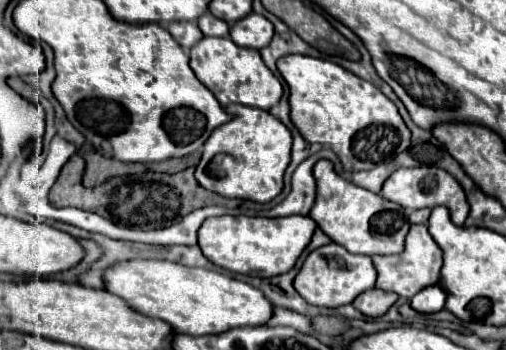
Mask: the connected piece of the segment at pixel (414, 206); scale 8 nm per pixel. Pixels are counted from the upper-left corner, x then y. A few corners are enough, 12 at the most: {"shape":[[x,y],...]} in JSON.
{"shape":[[438,166],[400,168],[382,196],[402,208],[446,206],[462,226],[470,206]]}

